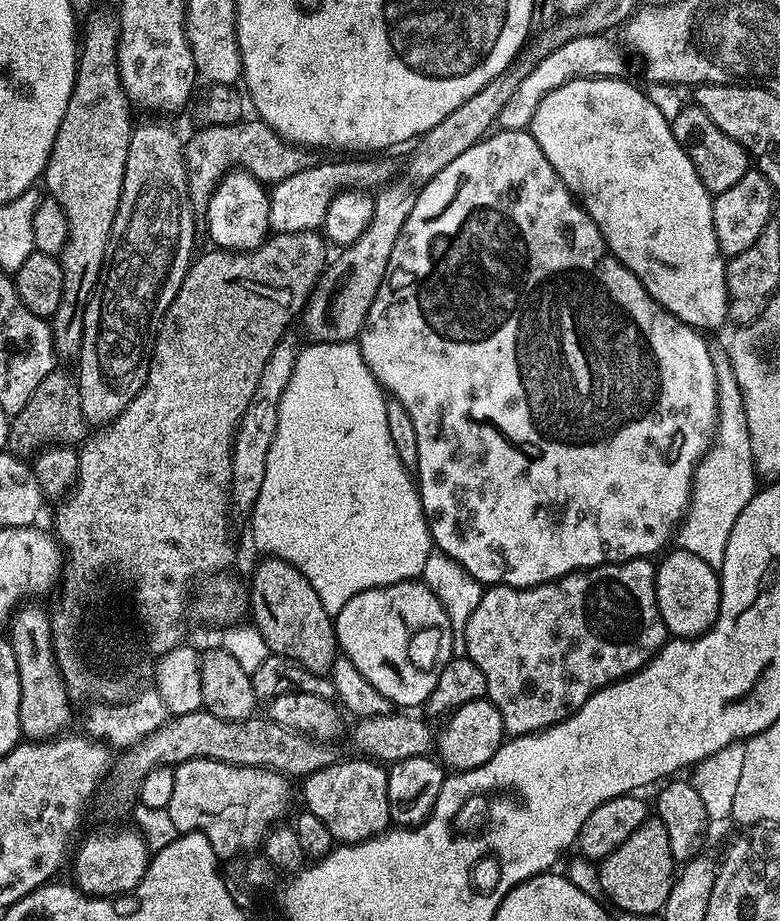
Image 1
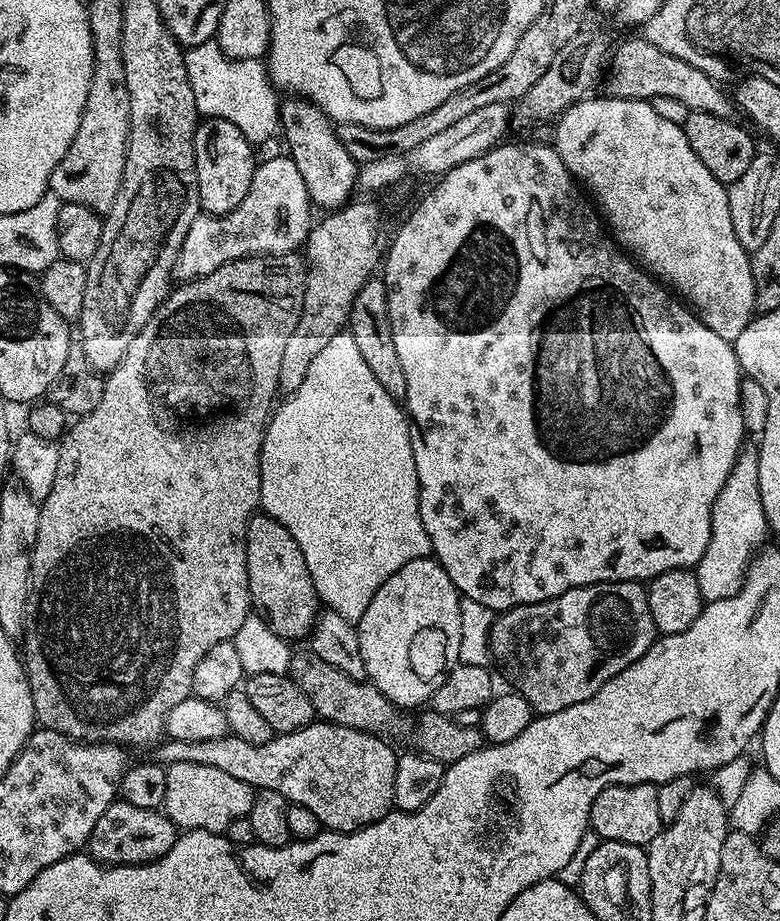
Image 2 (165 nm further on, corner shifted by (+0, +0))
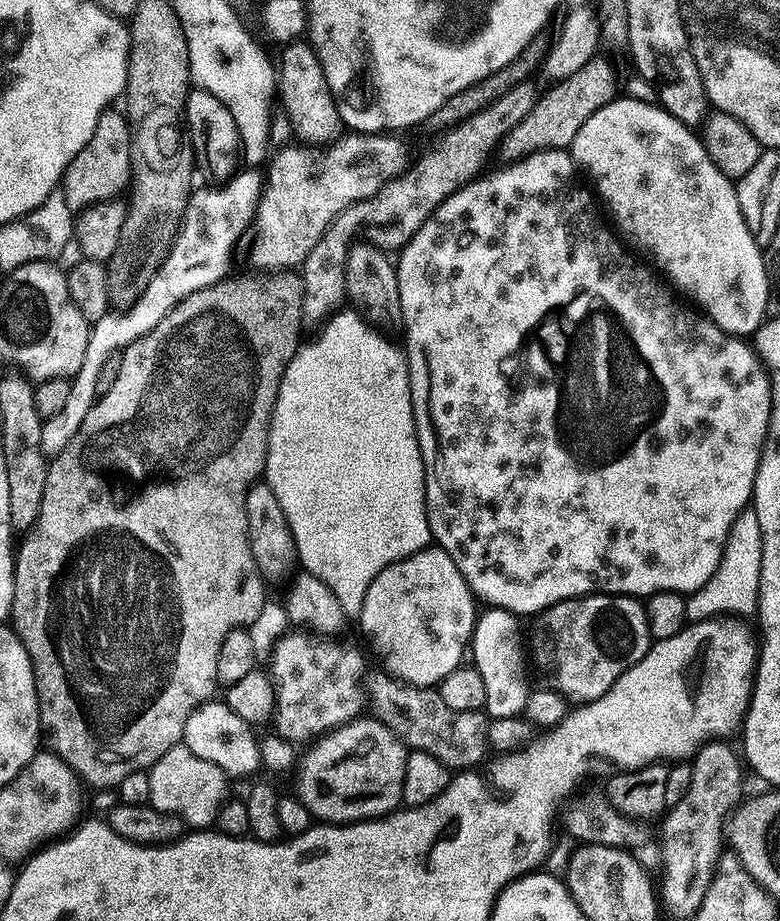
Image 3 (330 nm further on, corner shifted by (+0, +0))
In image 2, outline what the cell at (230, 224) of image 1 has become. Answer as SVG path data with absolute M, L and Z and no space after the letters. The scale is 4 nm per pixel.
M205 119L197 127L194 141L196 150L196 181L201 209L210 216L224 216L246 198L252 175L256 173L257 157L252 157L253 145L234 126L234 122Z

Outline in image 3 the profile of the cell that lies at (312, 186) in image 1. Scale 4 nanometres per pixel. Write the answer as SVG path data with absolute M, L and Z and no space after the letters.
M256 170L237 171L231 178L217 183L217 188L200 188L188 197L188 205L184 207L184 218L180 221L179 228L176 229L176 236L172 239L172 246L169 248L164 259L161 260L159 266L155 268L148 281L144 284L144 288L140 291L140 296L132 301L123 310L110 310L102 318L98 318L91 325L88 333L88 341L86 342L86 354L82 358L82 366L76 371L75 376L71 377L72 385L70 386L70 394L66 403L62 406L62 410L58 414L47 417L42 426L42 450L45 454L55 454L61 452L66 446L66 442L70 442L70 438L74 438L74 434L78 434L78 426L82 426L82 421L86 419L86 414L90 414L93 404L98 399L97 384L99 375L102 373L102 366L106 363L106 358L110 357L112 352L119 352L126 346L130 346L138 338L142 338L146 334L150 334L150 330L154 330L154 326L158 326L158 322L162 322L162 318L166 318L166 314L170 314L170 310L174 310L174 306L178 306L178 302L182 302L182 298L186 298L190 294L194 294L203 288L209 288L212 284L227 275L228 262L232 254L232 247L240 238L240 234L253 223L256 215L256 204L260 200L260 189L262 187L261 173Z

